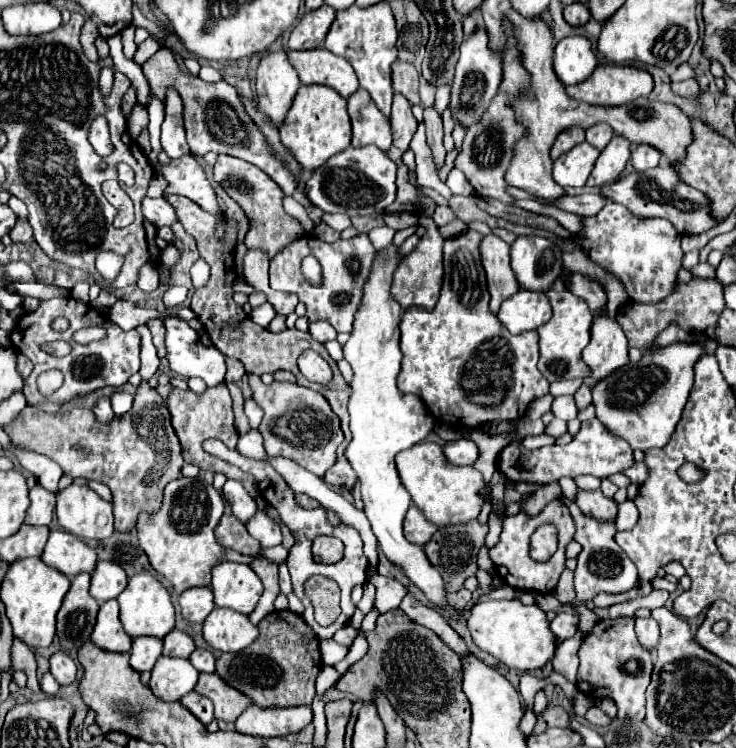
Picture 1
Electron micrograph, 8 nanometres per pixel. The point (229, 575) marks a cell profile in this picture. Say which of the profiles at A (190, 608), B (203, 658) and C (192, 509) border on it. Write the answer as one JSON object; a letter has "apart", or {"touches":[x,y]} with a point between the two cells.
{"A":{"touches":[213,596]},"B":"apart","C":{"touches":[225,561]}}

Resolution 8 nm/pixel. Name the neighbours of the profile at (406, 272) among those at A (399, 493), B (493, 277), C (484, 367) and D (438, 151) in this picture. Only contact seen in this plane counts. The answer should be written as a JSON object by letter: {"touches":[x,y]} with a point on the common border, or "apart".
{"A":{"touches":[390,287]},"B":"apart","C":{"touches":[440,288]},"D":"apart"}

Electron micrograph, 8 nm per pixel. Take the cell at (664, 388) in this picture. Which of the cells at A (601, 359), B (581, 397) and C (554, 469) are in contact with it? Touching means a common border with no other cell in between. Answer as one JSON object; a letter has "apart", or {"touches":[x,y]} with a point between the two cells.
{"A":{"touches":[612,372]},"B":{"touches":[591,393]},"C":{"touches":[612,433]}}

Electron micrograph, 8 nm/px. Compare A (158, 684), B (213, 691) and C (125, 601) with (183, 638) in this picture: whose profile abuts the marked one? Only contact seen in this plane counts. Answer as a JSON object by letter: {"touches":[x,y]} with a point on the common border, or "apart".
{"A":{"touches":[175,656]},"B":"apart","C":{"touches":[168,632]}}

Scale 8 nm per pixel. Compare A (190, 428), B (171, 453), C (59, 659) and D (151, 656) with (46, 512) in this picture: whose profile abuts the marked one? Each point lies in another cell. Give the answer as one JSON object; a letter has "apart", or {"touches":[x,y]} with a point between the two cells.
{"A":"apart","B":"apart","C":"apart","D":"apart"}

